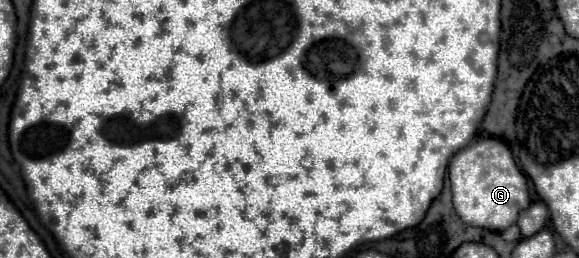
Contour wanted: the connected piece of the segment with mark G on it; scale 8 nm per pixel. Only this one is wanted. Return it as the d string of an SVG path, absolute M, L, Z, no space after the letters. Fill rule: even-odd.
M482 138L456 152L450 160L448 176L454 210L470 226L502 232L516 222L520 210L530 206L528 180L518 170L508 146L498 138Z

